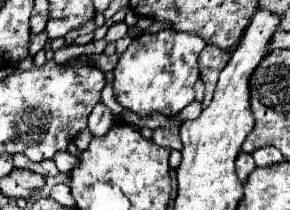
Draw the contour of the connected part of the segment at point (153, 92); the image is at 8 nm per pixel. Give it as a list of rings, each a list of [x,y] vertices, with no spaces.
[[[160,30],[156,34],[140,34],[132,40],[126,52],[116,64],[114,76],[114,96],[116,100],[134,114],[146,118],[154,112],[160,114],[178,114],[194,100],[194,82],[198,78],[198,56],[206,42],[196,34]]]

